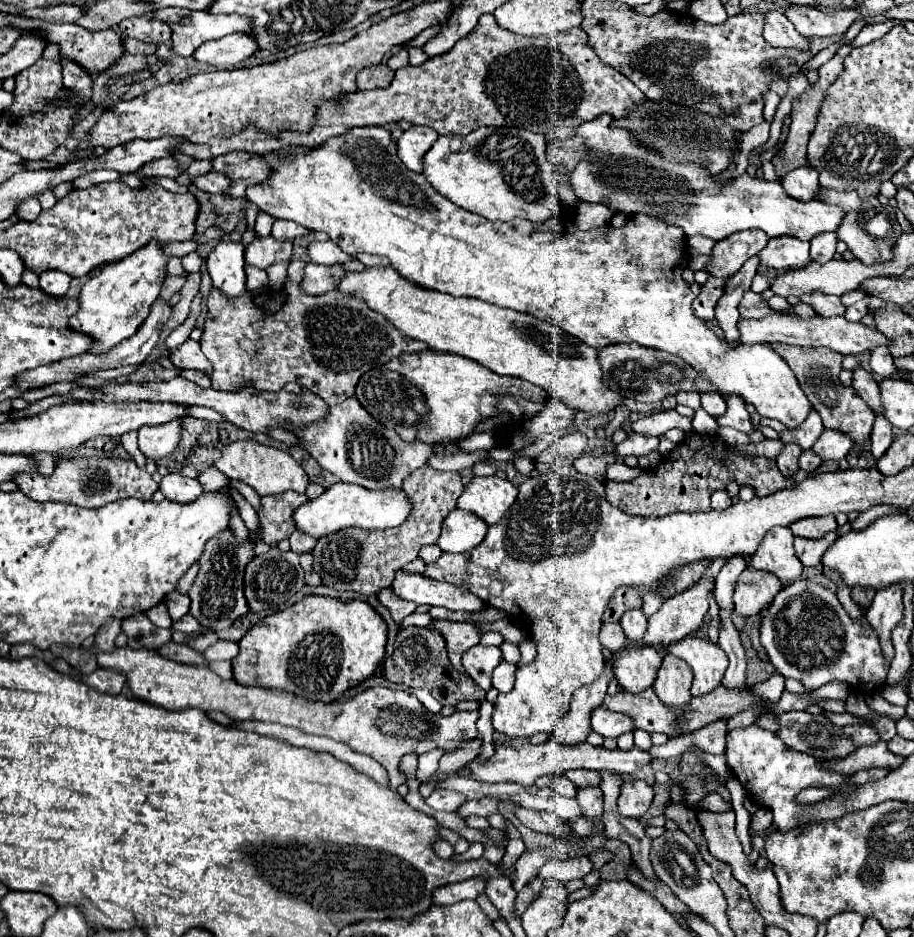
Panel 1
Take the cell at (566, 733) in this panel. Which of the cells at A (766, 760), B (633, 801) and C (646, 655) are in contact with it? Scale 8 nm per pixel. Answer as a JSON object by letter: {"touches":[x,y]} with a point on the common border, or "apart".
{"A":"apart","B":"apart","C":{"touches":[613,666]}}

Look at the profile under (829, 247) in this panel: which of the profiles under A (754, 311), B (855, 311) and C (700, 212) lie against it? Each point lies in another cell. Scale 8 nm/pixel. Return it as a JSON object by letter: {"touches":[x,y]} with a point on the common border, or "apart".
{"A":"apart","B":"apart","C":{"touches":[822,232]}}

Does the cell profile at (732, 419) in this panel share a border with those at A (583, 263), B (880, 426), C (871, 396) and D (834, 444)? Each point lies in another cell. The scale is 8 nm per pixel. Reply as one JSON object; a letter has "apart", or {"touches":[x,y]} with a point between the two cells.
{"A":{"touches":[738,395]},"B":"apart","C":"apart","D":"apart"}

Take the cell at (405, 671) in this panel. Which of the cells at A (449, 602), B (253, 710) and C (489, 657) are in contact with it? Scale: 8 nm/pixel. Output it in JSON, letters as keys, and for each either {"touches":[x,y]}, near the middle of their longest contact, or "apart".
{"A":"apart","B":{"touches":[401,686]},"C":{"touches":[475,682]}}

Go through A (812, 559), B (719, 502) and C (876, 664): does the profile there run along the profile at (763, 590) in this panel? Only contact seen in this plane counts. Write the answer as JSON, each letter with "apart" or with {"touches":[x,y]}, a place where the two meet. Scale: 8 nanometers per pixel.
{"A":"apart","B":"apart","C":{"touches":[772,600]}}

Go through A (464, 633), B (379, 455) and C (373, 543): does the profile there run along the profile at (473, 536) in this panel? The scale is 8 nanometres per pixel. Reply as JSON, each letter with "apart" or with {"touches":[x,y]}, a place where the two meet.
{"A":"apart","B":"apart","C":{"touches":[441,524]}}

